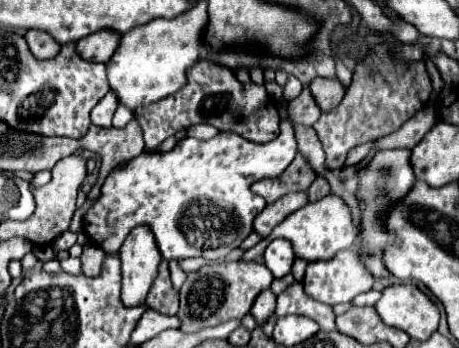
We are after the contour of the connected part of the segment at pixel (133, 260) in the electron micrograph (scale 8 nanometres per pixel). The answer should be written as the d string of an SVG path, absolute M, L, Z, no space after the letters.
M138 226L126 236L120 248L120 260L122 302L126 306L140 306L148 296L148 290L158 274L158 264L162 260L150 228Z

